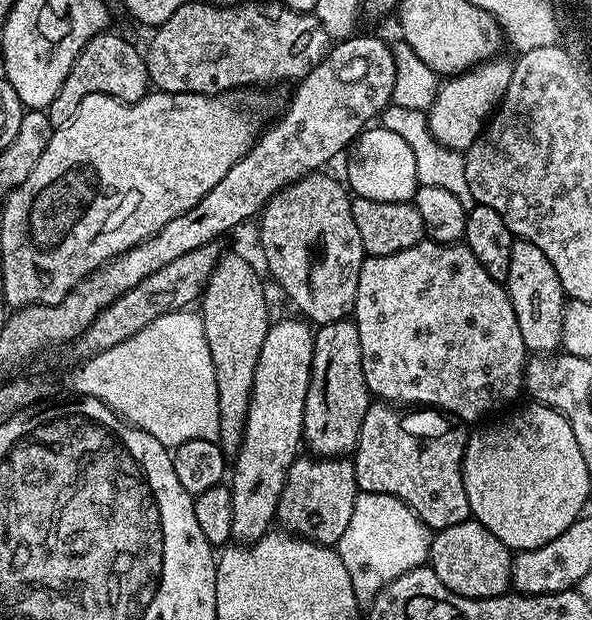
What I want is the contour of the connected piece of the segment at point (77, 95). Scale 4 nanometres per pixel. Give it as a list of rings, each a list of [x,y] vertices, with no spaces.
[[[113,30],[97,32],[80,50],[80,54],[72,62],[72,70],[68,70],[68,78],[64,78],[64,86],[60,86],[60,94],[52,98],[48,109],[52,126],[63,128],[76,114],[76,106],[88,98],[88,94],[104,94],[123,104],[135,104],[151,91],[150,75],[146,65],[146,57],[137,52],[122,36]]]

